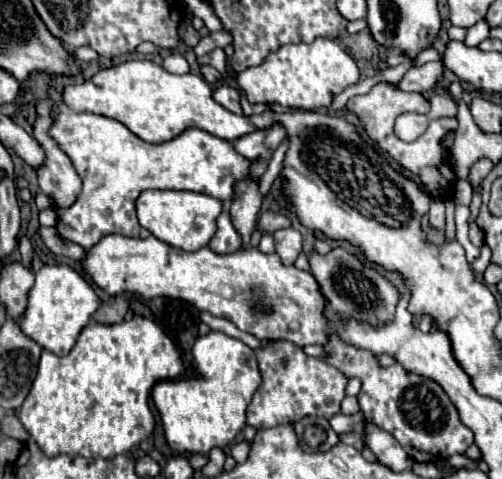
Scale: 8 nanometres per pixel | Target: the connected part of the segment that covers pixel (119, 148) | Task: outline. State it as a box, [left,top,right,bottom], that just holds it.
[50,109,254,249]

